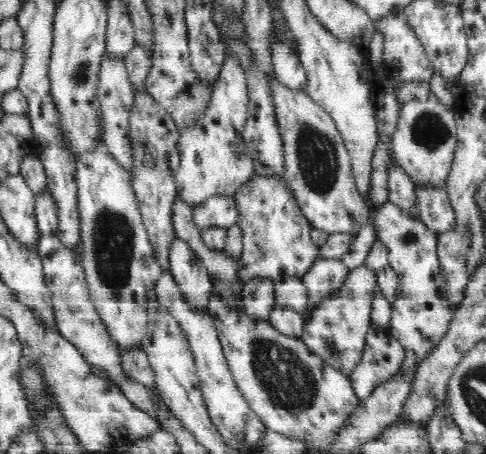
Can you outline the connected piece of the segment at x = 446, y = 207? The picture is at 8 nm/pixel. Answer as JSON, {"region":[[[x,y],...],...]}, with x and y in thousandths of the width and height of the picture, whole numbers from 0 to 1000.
{"region":[[[852,403],[852,425],[862,480],[889,513],[936,509],[942,500],[936,465],[918,419],[883,419],[881,410],[864,412]]]}

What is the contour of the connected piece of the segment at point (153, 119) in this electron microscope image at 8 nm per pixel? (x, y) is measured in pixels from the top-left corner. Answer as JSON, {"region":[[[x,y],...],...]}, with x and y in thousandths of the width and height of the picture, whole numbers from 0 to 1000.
{"region":[[[298,198],[278,203],[276,231],[270,240],[270,322],[274,328],[278,379],[270,388],[270,407],[286,443],[286,463],[305,511],[315,562],[333,599],[350,595],[346,559],[360,520],[354,487],[356,443],[364,438],[364,414],[354,377],[346,363],[348,339],[362,328],[370,308],[370,289],[354,267],[350,251],[313,218]]]}

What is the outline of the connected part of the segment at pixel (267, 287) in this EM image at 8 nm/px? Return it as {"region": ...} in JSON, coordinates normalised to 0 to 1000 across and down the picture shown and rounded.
{"region":[[[519,615],[498,630],[496,683],[521,705],[551,707],[566,676],[564,623]]]}

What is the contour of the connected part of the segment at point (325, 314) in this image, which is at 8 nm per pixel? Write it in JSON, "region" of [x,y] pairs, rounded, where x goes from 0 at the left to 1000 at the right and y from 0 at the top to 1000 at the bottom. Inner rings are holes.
{"region":[[[753,584],[720,595],[716,612],[708,617],[708,626],[695,634],[691,648],[683,648],[675,661],[658,670],[638,674],[646,681],[646,700],[632,705],[617,740],[642,775],[652,778],[685,811],[714,828],[733,813],[745,791],[753,733],[765,716],[763,683],[774,626],[772,595]]]}

